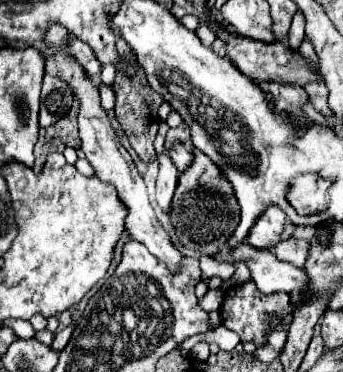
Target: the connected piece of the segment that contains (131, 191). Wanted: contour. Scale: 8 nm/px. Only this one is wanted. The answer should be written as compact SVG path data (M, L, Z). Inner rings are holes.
M53 24L49 30L45 30L45 38L43 44L47 48L57 50L57 54L53 54L53 58L47 60L47 72L59 76L61 80L65 80L73 92L75 98L79 100L79 138L81 138L81 148L85 152L85 158L89 160L89 164L95 168L95 174L107 182L113 184L119 192L121 202L129 208L129 214L125 218L125 228L129 230L131 238L137 242L143 242L147 246L147 250L159 258L161 262L165 262L169 266L169 270L177 270L177 266L181 266L183 262L183 254L175 248L175 244L171 242L169 234L163 230L163 226L159 224L153 206L149 204L149 196L147 196L147 188L143 178L139 176L133 158L129 156L129 152L121 146L115 130L111 128L107 110L101 106L101 98L99 98L99 88L93 84L93 80L77 66L77 62L73 62L73 56L65 50L67 42L69 42L69 32L65 30L65 26L57 26Z

